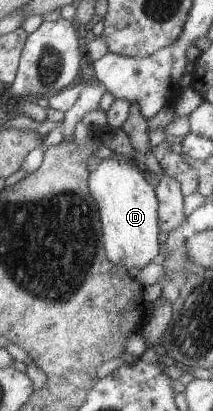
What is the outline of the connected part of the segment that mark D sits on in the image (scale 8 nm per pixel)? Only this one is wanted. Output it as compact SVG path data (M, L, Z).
M113 154L91 168L87 182L99 211L105 260L124 272L130 268L140 271L151 264L161 248L158 243L157 199L144 179L143 170L124 156Z

